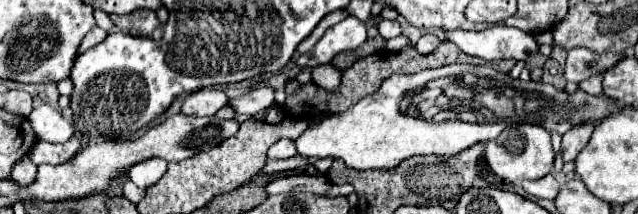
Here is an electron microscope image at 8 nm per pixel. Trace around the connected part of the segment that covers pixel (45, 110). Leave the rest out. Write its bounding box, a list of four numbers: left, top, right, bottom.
[29,105,73,143]

